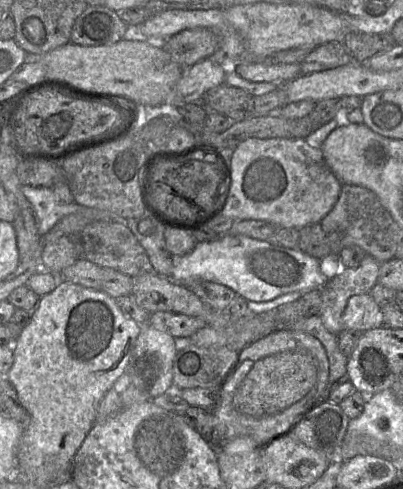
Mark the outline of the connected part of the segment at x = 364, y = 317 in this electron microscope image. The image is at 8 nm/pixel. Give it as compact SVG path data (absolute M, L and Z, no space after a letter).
M369 294L350 297L343 314L344 329L366 332L380 326L381 307Z

